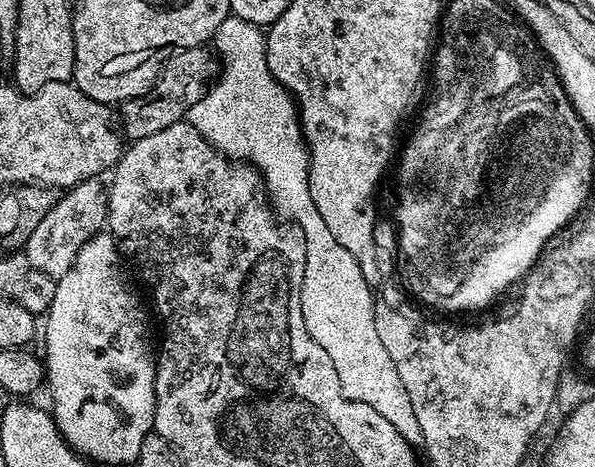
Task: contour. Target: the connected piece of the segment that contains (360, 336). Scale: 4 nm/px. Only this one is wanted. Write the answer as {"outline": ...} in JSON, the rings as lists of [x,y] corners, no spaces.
{"outline":[[[229,16],[216,29],[214,45],[215,53],[224,57],[224,66],[222,62],[218,77],[198,104],[190,108],[186,121],[226,157],[247,164],[253,171],[260,170],[271,209],[281,219],[288,218],[284,220],[296,225],[306,236],[306,272],[300,289],[302,316],[312,339],[322,344],[330,360],[334,360],[342,392],[350,400],[370,404],[374,412],[386,416],[413,448],[423,447],[414,404],[410,404],[410,396],[406,396],[406,388],[398,380],[398,368],[394,368],[390,352],[378,340],[378,328],[374,328],[373,287],[362,276],[358,260],[330,236],[330,228],[326,228],[318,208],[314,208],[314,200],[310,200],[308,144],[304,141],[296,99],[272,75],[264,59],[265,31]]]}

